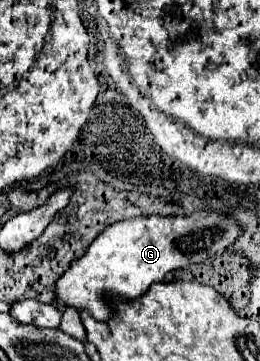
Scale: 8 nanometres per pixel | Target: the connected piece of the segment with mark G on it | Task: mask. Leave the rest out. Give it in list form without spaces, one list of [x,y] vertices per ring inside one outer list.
[[[196,211],[190,215],[146,215],[116,221],[106,227],[84,257],[72,261],[70,269],[56,283],[56,303],[88,309],[94,319],[108,321],[112,307],[106,295],[136,299],[148,291],[154,281],[164,281],[166,273],[188,265],[204,263],[206,259],[224,253],[240,237],[242,225],[234,217],[216,211]]]

